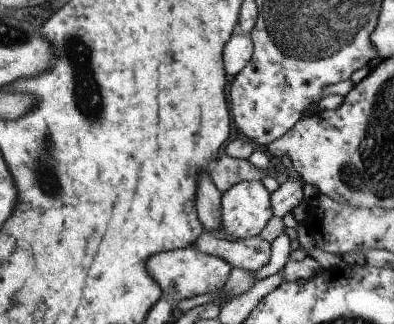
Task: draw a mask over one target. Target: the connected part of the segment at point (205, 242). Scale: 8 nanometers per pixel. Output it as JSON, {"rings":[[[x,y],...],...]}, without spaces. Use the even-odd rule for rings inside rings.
{"rings":[[[205,230],[193,245],[201,253],[223,258],[233,268],[245,268],[253,272],[261,269],[271,255],[271,244],[259,236],[230,241],[221,237],[217,239]]]}

